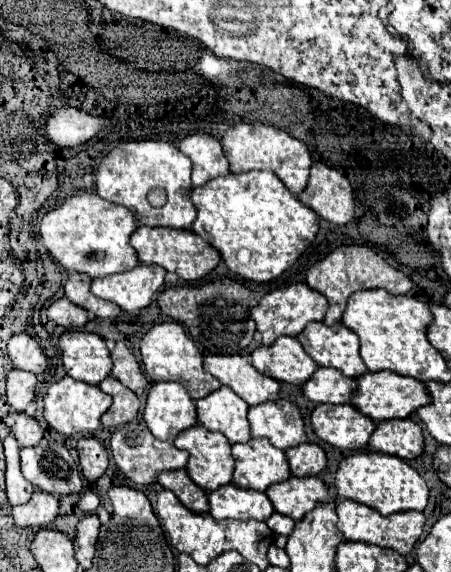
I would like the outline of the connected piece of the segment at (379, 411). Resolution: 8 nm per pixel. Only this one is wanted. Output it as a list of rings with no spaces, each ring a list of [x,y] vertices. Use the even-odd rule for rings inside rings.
[[[366,372],[364,376],[356,378],[356,392],[352,396],[352,404],[366,414],[368,418],[380,422],[380,420],[390,420],[390,418],[406,418],[410,416],[416,408],[428,404],[428,392],[422,382],[412,380],[408,376],[400,376],[396,372]]]

